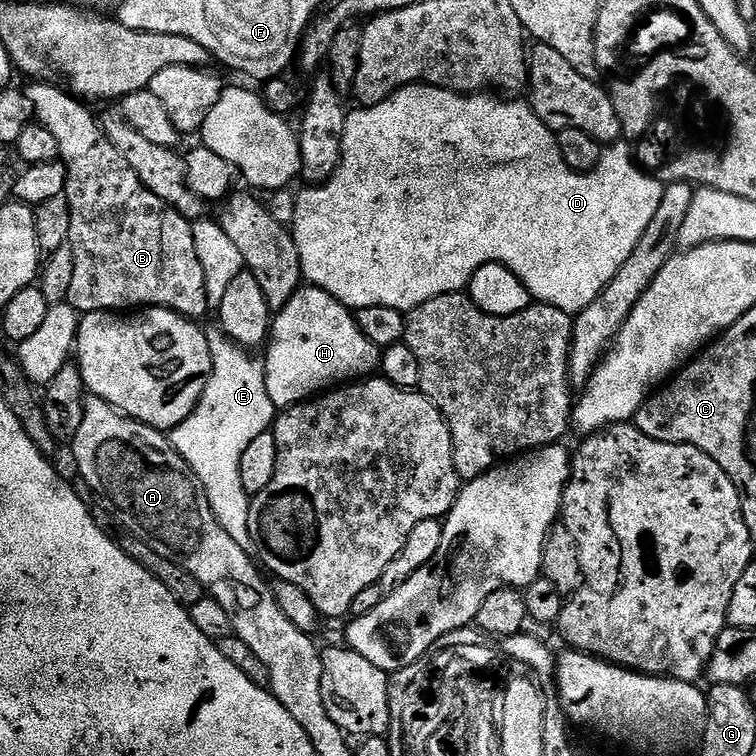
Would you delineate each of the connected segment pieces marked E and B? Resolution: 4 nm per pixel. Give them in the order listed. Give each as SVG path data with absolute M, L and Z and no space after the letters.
M218 326L207 329L208 345L212 355L212 373L198 406L176 428L171 429L170 439L176 453L192 467L208 495L214 518L238 542L238 546L253 547L250 534L250 497L242 486L242 454L258 434L273 427L278 410L270 402L266 390L263 359L256 360L251 351L241 348Z
M44 82L29 83L32 85L25 92L22 92L22 96L30 109L31 115L34 117L35 123L40 124L46 130L50 130L50 134L54 134L60 151L59 163L63 164L66 170L66 186L64 187L63 196L68 199L68 205L70 206L70 238L68 243L71 244L74 250L74 279L72 285L70 285L70 294L66 303L75 308L77 313L80 314L85 312L123 313L125 310L143 310L149 307L168 308L171 312L177 312L178 315L189 318L201 318L200 316L209 315L206 274L202 270L202 262L198 262L198 250L194 250L193 221L187 220L182 214L178 214L178 210L167 208L162 202L162 198L158 198L158 194L150 194L150 190L146 190L146 186L142 186L138 174L134 174L134 170L130 170L130 165L124 161L122 154L118 154L118 150L114 150L114 146L110 146L103 127L98 123L98 120L95 120L84 109L87 107L77 97L69 94L63 87L60 87L60 89L55 88L52 84L40 83Z

